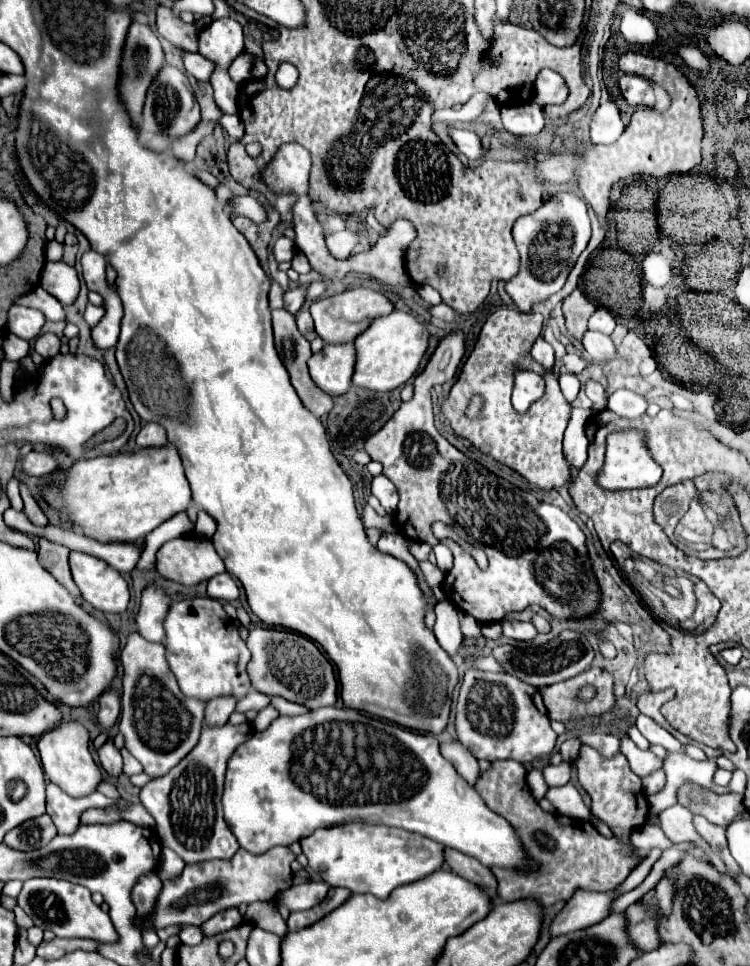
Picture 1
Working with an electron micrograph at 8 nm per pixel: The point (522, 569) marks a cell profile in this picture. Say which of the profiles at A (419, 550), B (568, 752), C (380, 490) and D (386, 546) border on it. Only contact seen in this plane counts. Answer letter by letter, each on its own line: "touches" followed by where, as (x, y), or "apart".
A: touches (422, 541)
B: apart
C: touches (396, 491)
D: touches (403, 535)

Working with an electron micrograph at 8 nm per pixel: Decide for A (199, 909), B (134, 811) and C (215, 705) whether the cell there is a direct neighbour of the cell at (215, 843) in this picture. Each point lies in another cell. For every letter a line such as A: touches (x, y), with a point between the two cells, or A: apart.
A: touches (214, 859)
B: touches (149, 813)
C: touches (213, 725)

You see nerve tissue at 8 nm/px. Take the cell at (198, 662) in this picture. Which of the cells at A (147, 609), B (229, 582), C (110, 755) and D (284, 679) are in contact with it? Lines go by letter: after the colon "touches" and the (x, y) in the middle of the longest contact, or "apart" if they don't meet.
A: touches (164, 620)
B: touches (215, 599)
C: apart
D: touches (247, 663)

